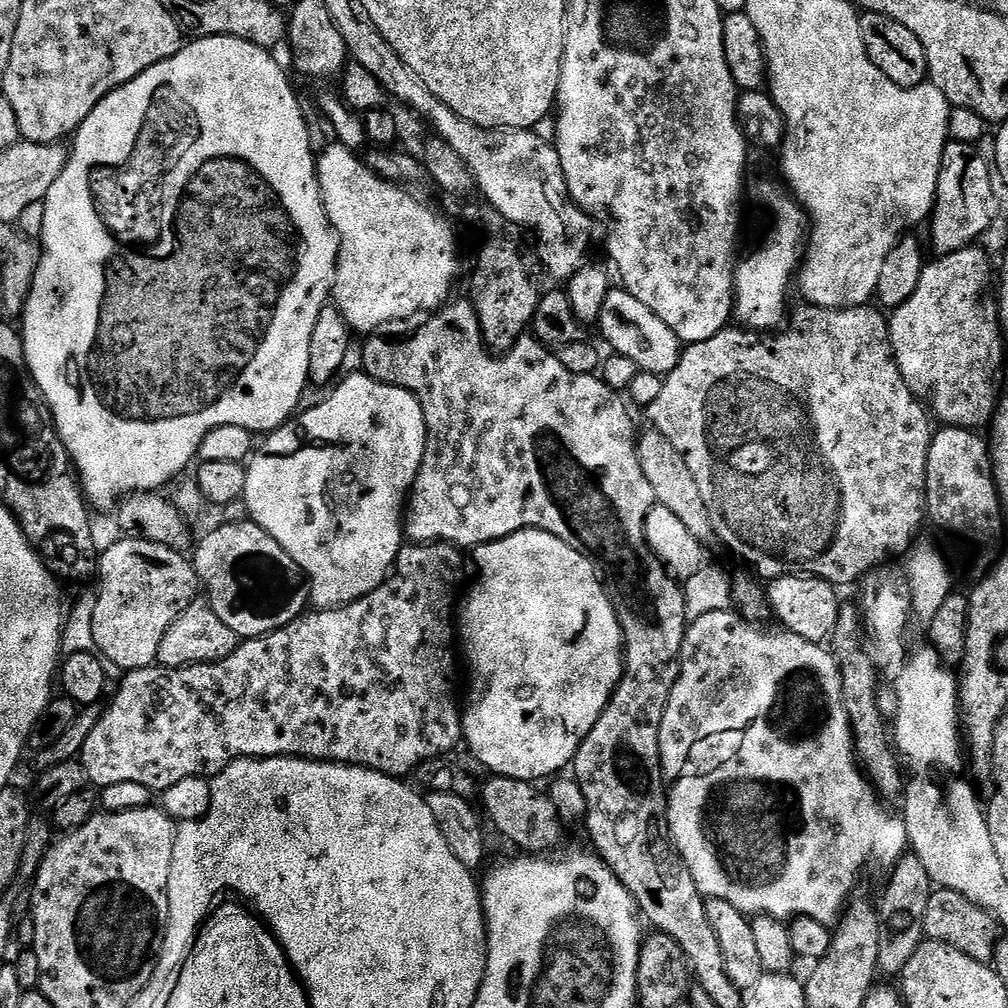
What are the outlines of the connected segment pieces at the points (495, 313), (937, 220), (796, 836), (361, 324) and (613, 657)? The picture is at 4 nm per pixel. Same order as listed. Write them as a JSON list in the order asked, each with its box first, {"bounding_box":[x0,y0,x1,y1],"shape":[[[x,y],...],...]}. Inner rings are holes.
[{"bounding_box":[468,203,542,354],"shape":[[[479,203],[469,206],[468,216],[474,223],[480,224],[488,241],[481,246],[476,269],[472,272],[470,299],[476,307],[484,345],[493,354],[503,354],[509,352],[521,336],[531,329],[534,310],[538,310],[542,295],[542,265],[535,247],[523,240],[523,236],[526,236],[525,229],[510,222],[491,204]]]},{"bounding_box":[932,143,999,256],"shape":[[[949,143],[944,149],[936,207],[932,209],[932,248],[936,256],[945,256],[963,248],[971,248],[987,233],[999,214],[998,200],[991,185],[990,169],[976,146]]]},{"bounding_box":[660,610,909,926],"shape":[[[725,610],[702,615],[696,621],[689,623],[688,631],[684,634],[682,650],[680,651],[680,677],[670,694],[668,705],[666,706],[666,714],[660,723],[660,764],[664,768],[666,791],[668,793],[668,830],[672,837],[672,843],[676,845],[676,851],[679,852],[680,857],[684,860],[684,864],[690,870],[690,874],[694,878],[701,896],[708,900],[730,902],[730,906],[734,906],[749,917],[772,916],[776,920],[788,922],[797,916],[805,916],[806,918],[814,918],[814,922],[819,924],[832,926],[844,915],[844,909],[848,907],[853,899],[854,893],[852,891],[855,890],[856,883],[860,880],[860,871],[867,864],[877,864],[878,867],[884,868],[883,870],[891,870],[909,851],[906,826],[903,819],[897,813],[895,816],[894,813],[887,812],[883,808],[885,805],[882,803],[881,797],[876,789],[869,784],[867,776],[864,775],[860,767],[860,761],[856,759],[856,743],[852,740],[850,718],[846,714],[846,706],[842,698],[842,674],[840,673],[840,667],[836,662],[835,655],[824,644],[806,642],[806,638],[798,638],[798,634],[793,632],[779,630],[780,632],[772,632],[767,636],[766,633],[759,632],[756,628],[759,627],[755,623],[745,620],[743,616],[735,611]]]},{"bounding_box":[316,142,460,334],"shape":[[[332,142],[324,153],[319,153],[316,175],[320,178],[324,208],[332,218],[333,228],[340,234],[340,263],[335,267],[336,284],[332,287],[331,299],[343,312],[353,333],[372,334],[383,324],[408,320],[419,312],[431,314],[453,295],[452,287],[460,276],[460,244],[451,222],[438,209],[411,196],[407,187],[377,176],[356,156],[359,155],[353,149]]]},{"bounding_box":[458,528,624,782],"shape":[[[524,528],[521,532],[515,532],[510,534],[506,538],[501,540],[495,540],[489,544],[480,544],[474,550],[474,556],[476,556],[476,581],[472,584],[472,589],[468,592],[468,597],[463,600],[458,608],[458,644],[462,649],[464,647],[464,656],[462,652],[462,660],[468,663],[468,672],[472,675],[472,685],[468,688],[468,708],[463,709],[462,719],[464,721],[464,735],[462,737],[463,743],[468,744],[470,751],[476,755],[476,760],[484,768],[489,768],[489,773],[495,774],[497,776],[505,776],[506,778],[514,778],[515,780],[527,780],[529,782],[540,782],[543,776],[555,777],[557,774],[555,772],[560,772],[564,767],[571,765],[576,759],[578,750],[582,746],[582,742],[586,738],[586,734],[590,734],[590,730],[594,730],[594,722],[598,722],[598,718],[602,714],[602,710],[606,710],[606,706],[610,702],[610,698],[614,694],[614,690],[620,685],[620,679],[624,677],[624,635],[622,634],[622,626],[618,622],[618,614],[614,610],[612,605],[612,599],[608,597],[608,592],[604,588],[604,581],[598,575],[598,569],[589,560],[587,556],[584,556],[578,550],[574,550],[574,546],[566,546],[566,542],[562,542],[562,538],[558,538],[554,534],[542,531],[541,528]]]}]

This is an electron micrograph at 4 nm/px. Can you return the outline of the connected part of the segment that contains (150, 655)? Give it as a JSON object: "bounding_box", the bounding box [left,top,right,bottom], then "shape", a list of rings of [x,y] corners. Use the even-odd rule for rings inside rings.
{"bounding_box":[92,538,202,673],"shape":[[[120,538],[117,544],[101,551],[98,556],[98,581],[100,593],[92,600],[92,625],[94,626],[95,651],[113,669],[124,668],[125,673],[139,668],[151,668],[158,658],[158,646],[162,646],[162,638],[166,638],[166,630],[197,599],[202,585],[196,575],[196,565],[183,552],[175,552],[166,546],[158,546],[145,540]]]}

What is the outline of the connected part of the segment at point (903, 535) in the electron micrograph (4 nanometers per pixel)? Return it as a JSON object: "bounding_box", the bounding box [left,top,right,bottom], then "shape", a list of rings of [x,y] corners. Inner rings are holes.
{"bounding_box":[646,304,934,586],"shape":[[[863,304],[862,306],[854,306],[853,308],[834,308],[831,310],[816,308],[815,310],[808,310],[812,312],[798,317],[796,325],[793,328],[785,327],[783,330],[773,331],[769,335],[772,336],[769,340],[756,340],[757,333],[752,330],[741,330],[736,326],[726,327],[718,334],[714,334],[714,338],[706,338],[706,342],[687,345],[681,351],[678,366],[674,366],[674,370],[664,377],[662,394],[646,409],[646,416],[652,419],[651,427],[655,431],[666,434],[666,438],[670,438],[674,450],[678,450],[678,454],[682,454],[686,466],[690,466],[690,474],[694,474],[694,482],[698,485],[698,491],[702,493],[702,502],[706,502],[706,514],[710,514],[710,522],[712,523],[715,539],[717,541],[720,539],[734,555],[741,556],[750,567],[756,568],[757,574],[755,573],[755,575],[757,577],[764,576],[763,578],[767,578],[768,580],[776,580],[780,576],[817,576],[837,586],[852,584],[859,576],[866,575],[871,568],[878,567],[887,556],[892,556],[895,552],[901,552],[901,554],[907,553],[914,543],[914,537],[912,535],[919,530],[920,523],[925,523],[926,462],[930,454],[930,442],[934,435],[934,427],[932,428],[933,421],[930,419],[929,409],[913,396],[910,389],[906,386],[902,374],[898,370],[898,362],[894,358],[892,347],[890,346],[888,316],[879,307],[876,307],[877,309],[872,307],[868,304]]]}

